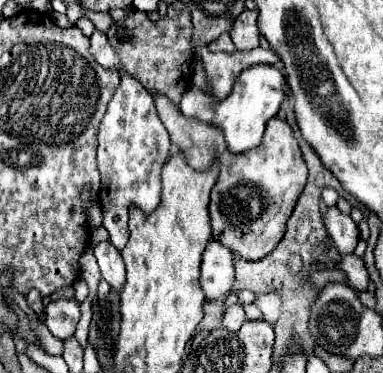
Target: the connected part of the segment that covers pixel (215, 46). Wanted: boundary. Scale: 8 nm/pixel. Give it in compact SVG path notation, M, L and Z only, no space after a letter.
M222 33L216 41L212 41L210 45L208 45L208 49L210 51L226 51L226 53L232 53L232 51L236 51L236 47L234 47L234 43L232 43L232 39L230 39L230 33Z

